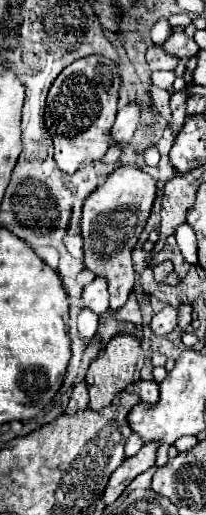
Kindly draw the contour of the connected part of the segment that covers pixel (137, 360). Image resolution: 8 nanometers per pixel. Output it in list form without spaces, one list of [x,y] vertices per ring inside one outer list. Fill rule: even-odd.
[[[115,335],[105,349],[97,355],[97,359],[89,365],[89,371],[85,375],[85,383],[89,389],[89,409],[101,411],[107,407],[115,395],[119,395],[127,385],[137,383],[141,379],[141,367],[145,363],[145,355],[141,349],[141,343],[135,339],[135,335]]]

